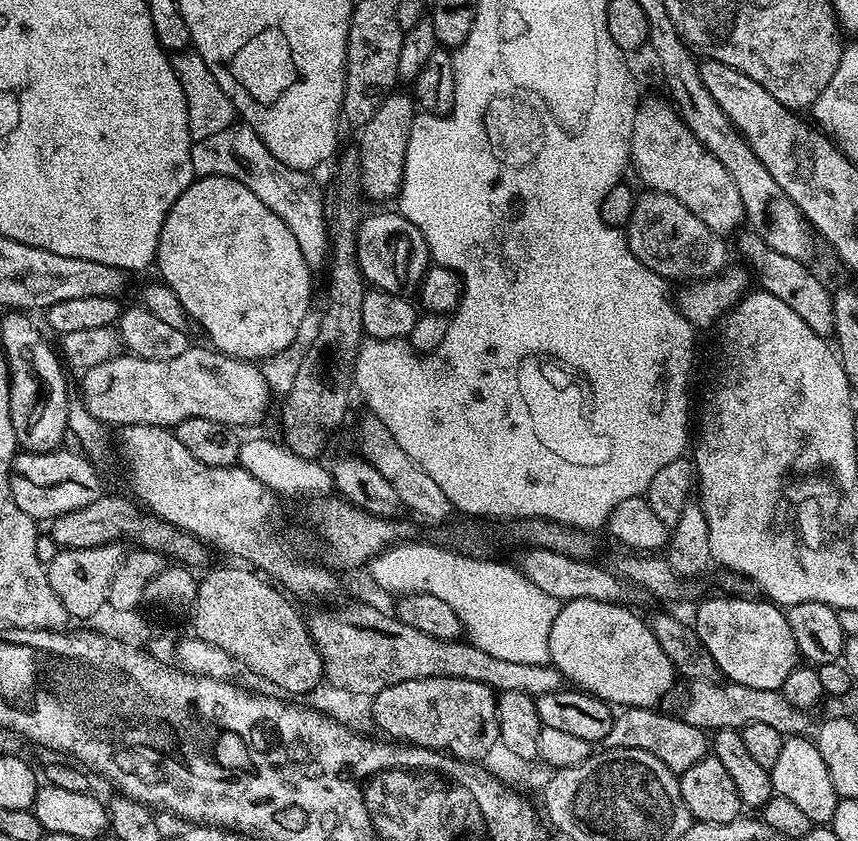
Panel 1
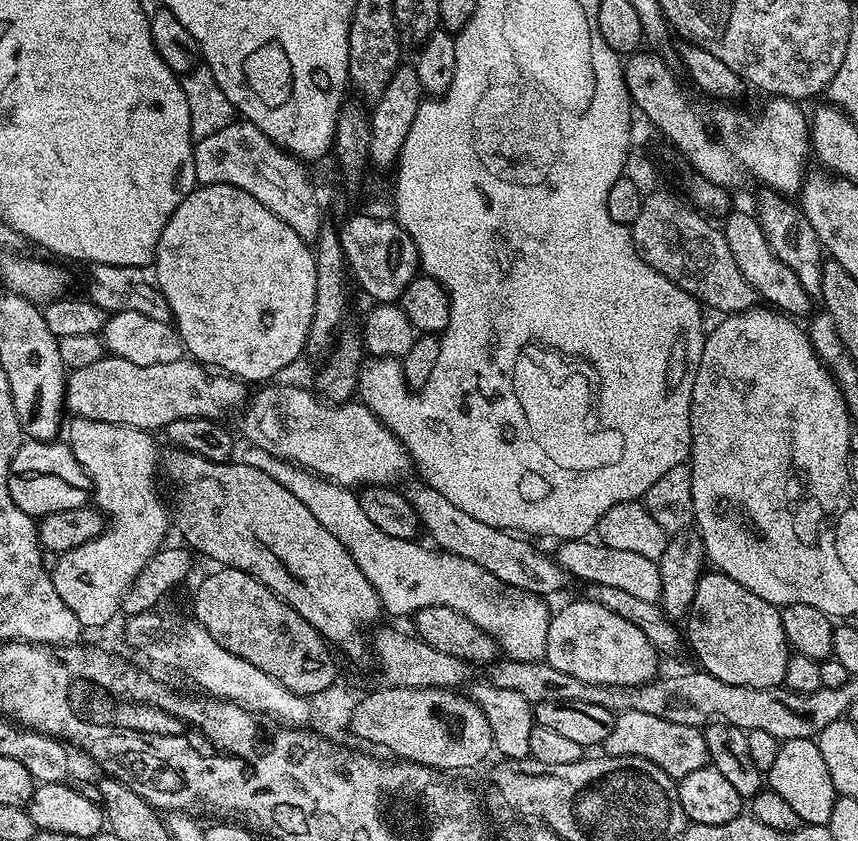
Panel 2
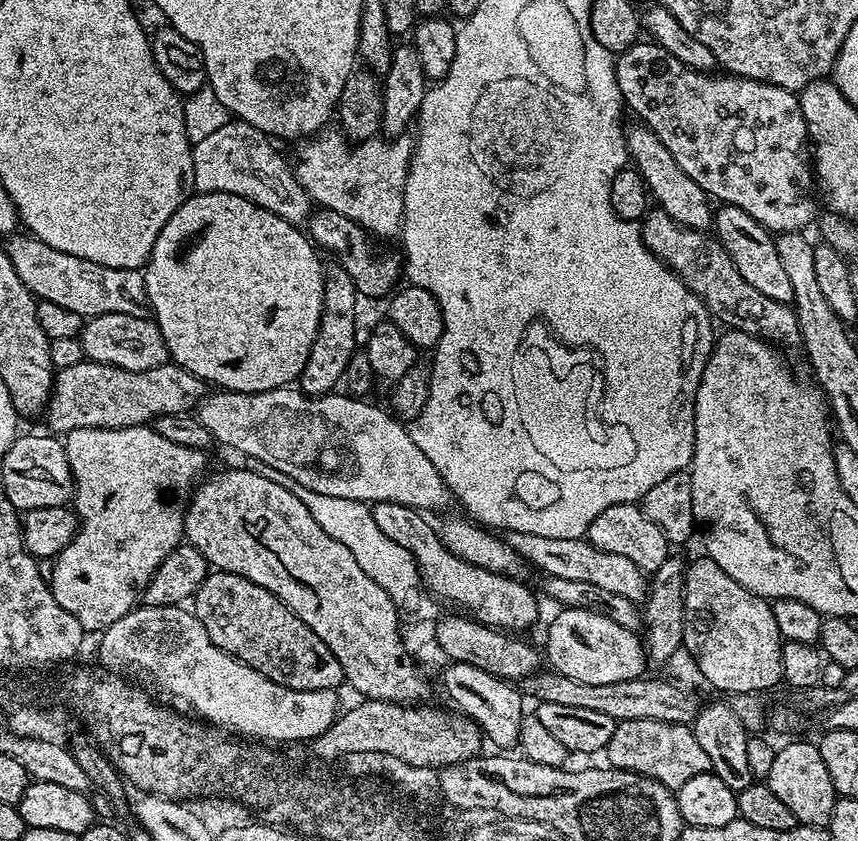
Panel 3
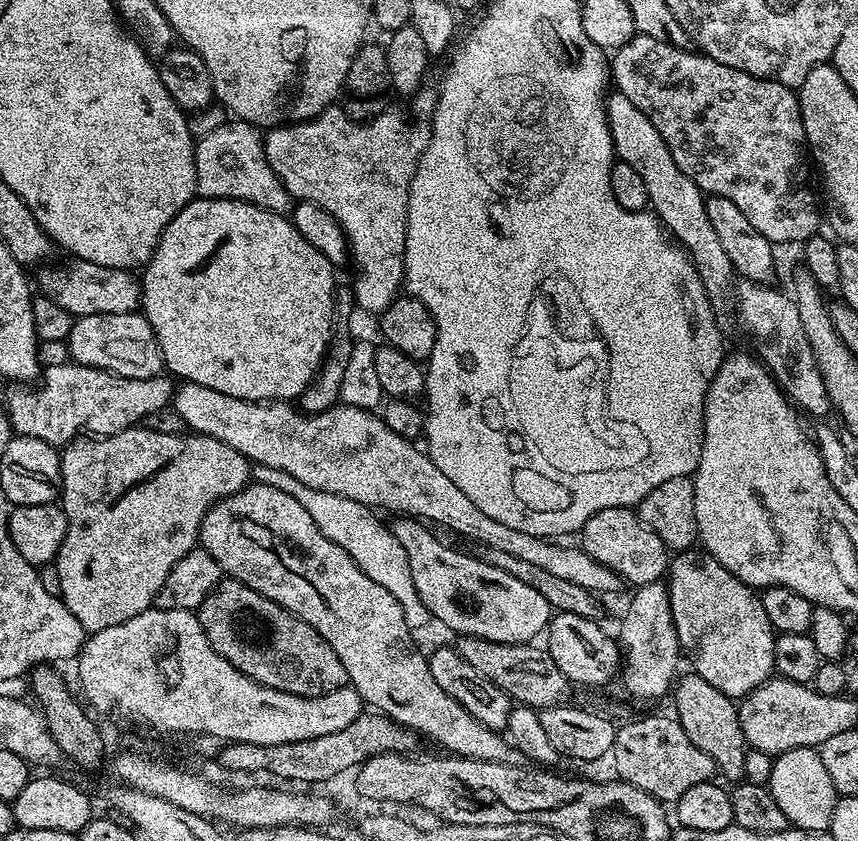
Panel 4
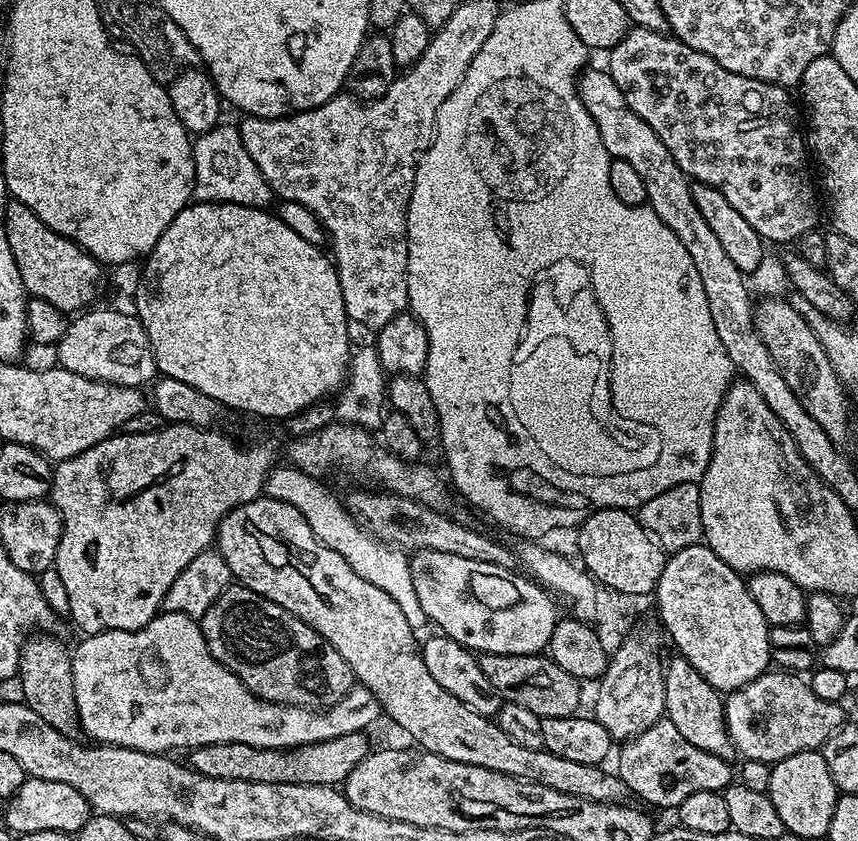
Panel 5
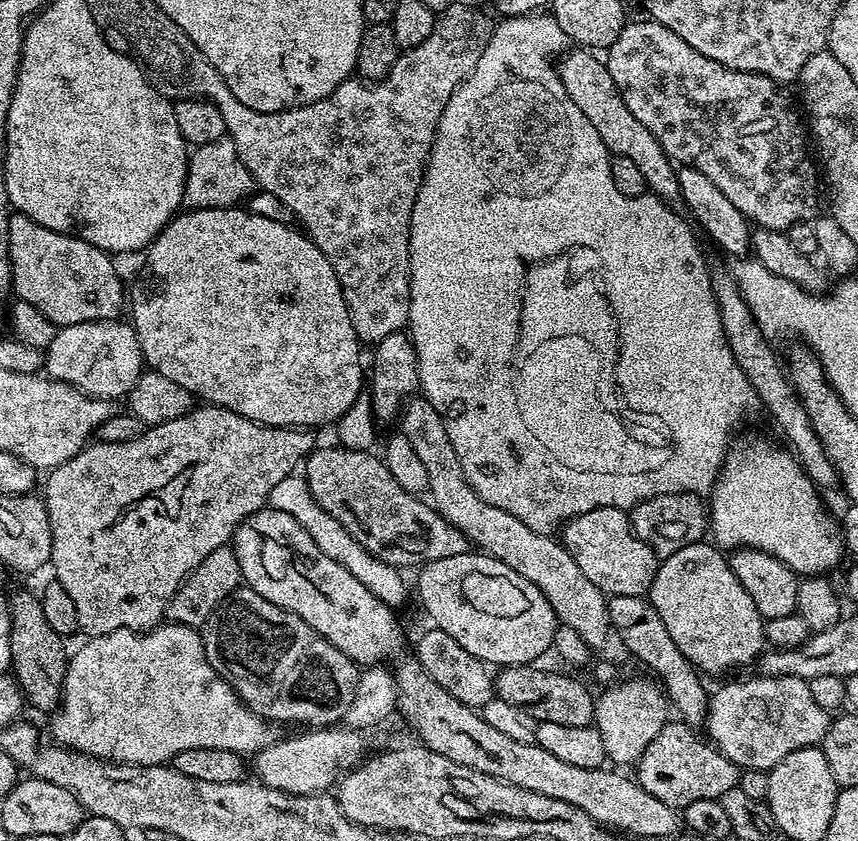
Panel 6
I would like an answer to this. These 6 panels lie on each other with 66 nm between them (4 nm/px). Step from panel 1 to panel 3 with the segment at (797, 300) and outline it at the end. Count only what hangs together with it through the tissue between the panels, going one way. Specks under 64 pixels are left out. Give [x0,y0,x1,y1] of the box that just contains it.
[714,204,794,305]

